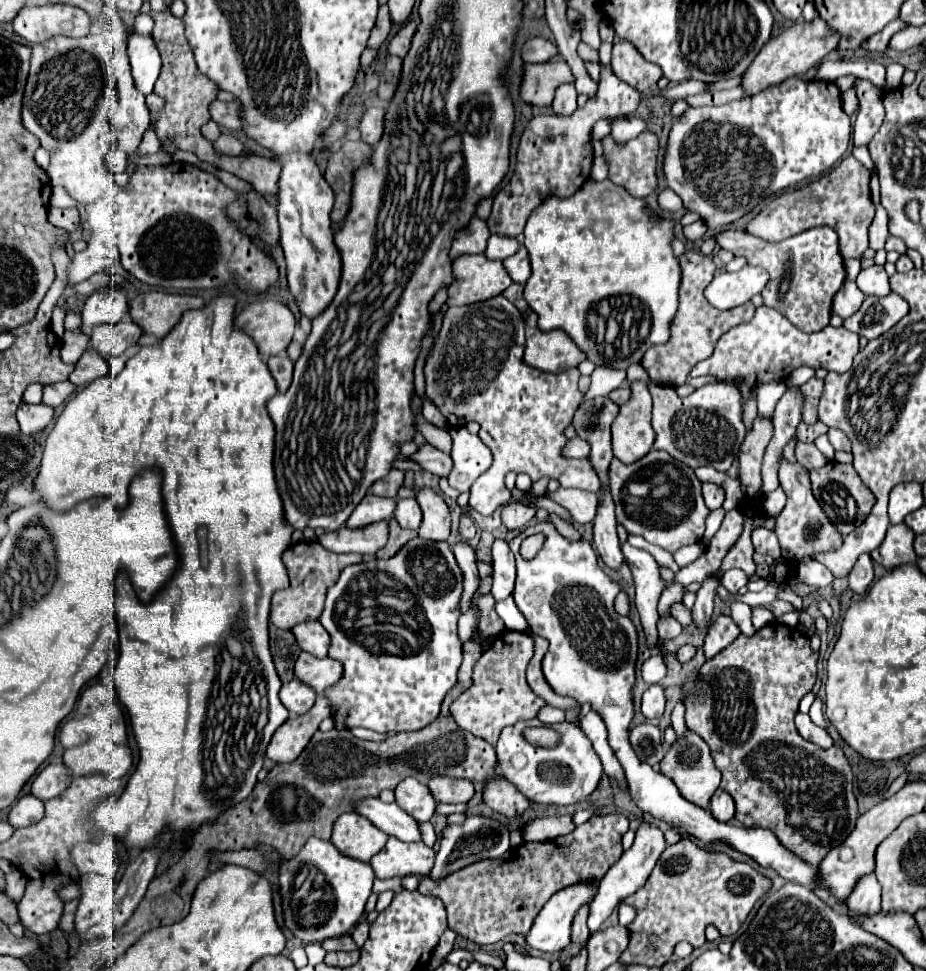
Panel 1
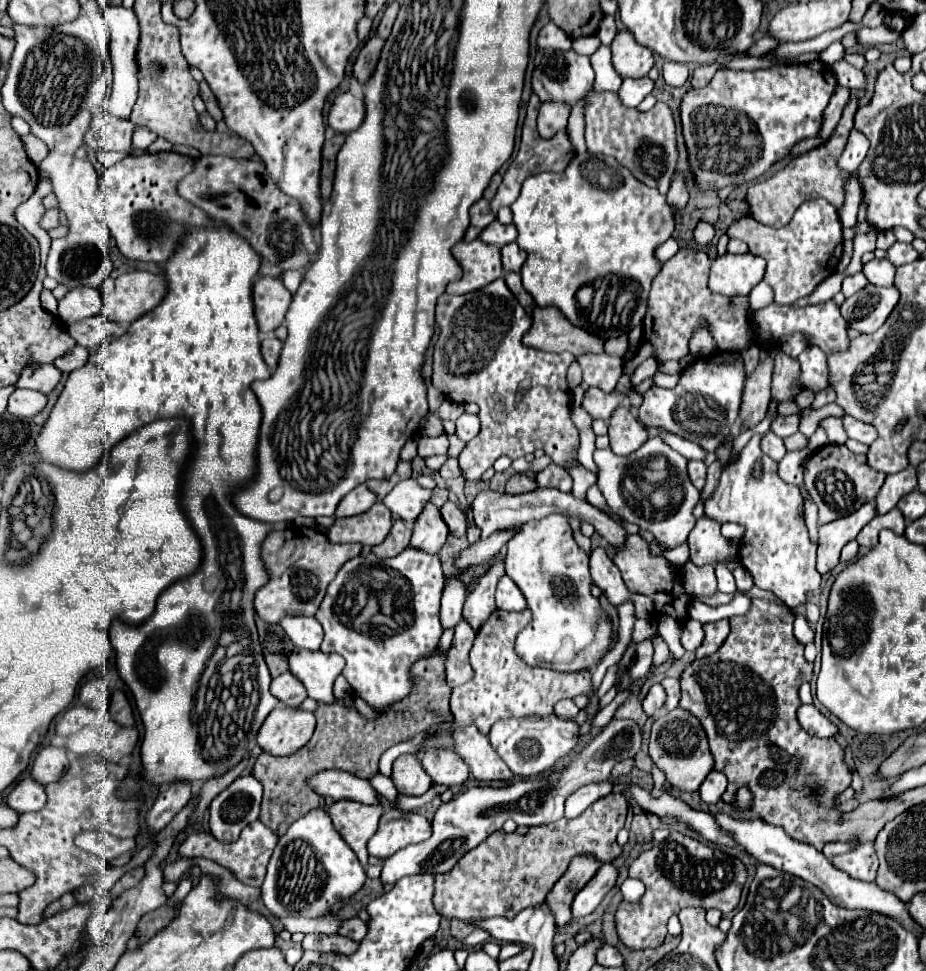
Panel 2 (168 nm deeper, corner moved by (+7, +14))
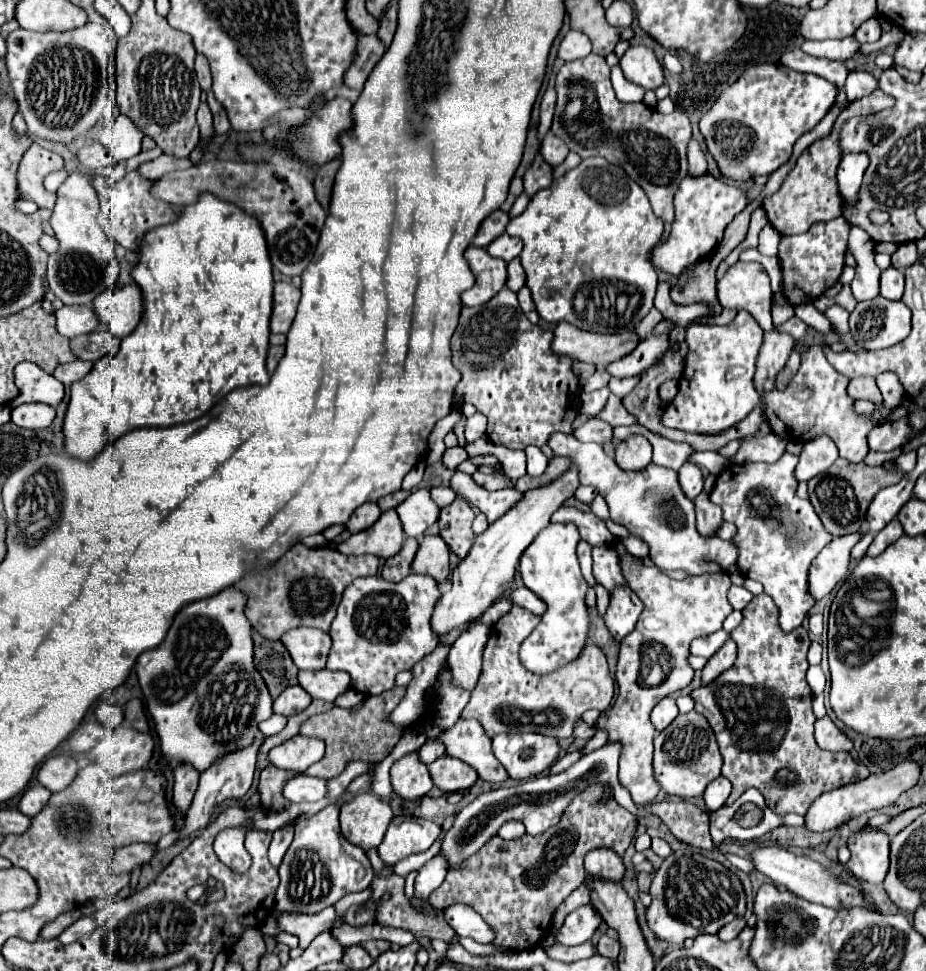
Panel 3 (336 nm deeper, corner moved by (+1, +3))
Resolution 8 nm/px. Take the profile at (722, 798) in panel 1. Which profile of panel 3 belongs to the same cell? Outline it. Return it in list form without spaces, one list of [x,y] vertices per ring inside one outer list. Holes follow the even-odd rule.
[[[723,775],[717,777],[717,779],[707,787],[707,791],[705,791],[705,795],[703,795],[707,809],[709,809],[709,811],[721,809],[721,807],[725,805],[725,801],[727,801],[729,793],[731,793],[731,781],[725,779]]]

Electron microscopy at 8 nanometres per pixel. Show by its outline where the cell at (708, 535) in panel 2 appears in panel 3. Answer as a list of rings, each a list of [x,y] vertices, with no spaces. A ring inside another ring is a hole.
[[[701,493],[699,499],[695,499],[695,511],[697,511],[697,531],[703,537],[717,535],[723,523],[723,511],[715,507],[705,493]]]

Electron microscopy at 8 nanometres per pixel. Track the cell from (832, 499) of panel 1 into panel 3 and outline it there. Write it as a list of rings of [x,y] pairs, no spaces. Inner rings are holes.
[[[837,459],[823,475],[817,475],[815,479],[807,483],[809,499],[811,499],[811,505],[815,507],[815,513],[823,521],[825,529],[833,537],[849,535],[849,533],[865,529],[865,515],[877,491],[881,491],[887,485],[899,483],[901,477],[903,473],[899,471],[889,473],[889,471],[883,471],[881,467],[869,467],[865,463],[851,463],[847,459]]]

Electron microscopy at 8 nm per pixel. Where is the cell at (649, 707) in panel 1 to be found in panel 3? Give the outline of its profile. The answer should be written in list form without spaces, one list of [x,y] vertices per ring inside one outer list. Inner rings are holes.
[[[673,697],[661,699],[659,705],[655,705],[655,709],[651,711],[651,723],[657,731],[663,731],[675,717],[677,717],[677,705]]]

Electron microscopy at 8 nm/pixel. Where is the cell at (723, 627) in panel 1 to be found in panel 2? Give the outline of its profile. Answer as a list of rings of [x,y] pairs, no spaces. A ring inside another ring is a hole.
[[[719,620],[713,624],[705,624],[705,642],[697,648],[697,658],[711,656],[721,648],[725,638],[729,636],[729,620]]]

